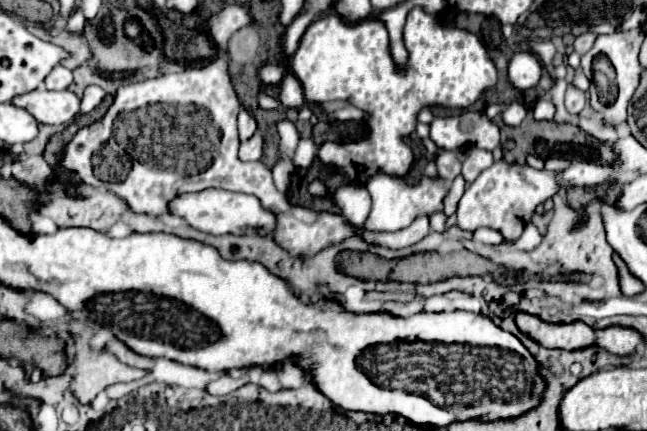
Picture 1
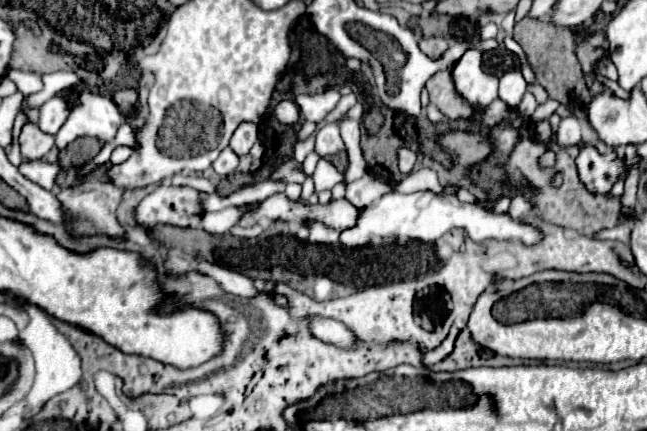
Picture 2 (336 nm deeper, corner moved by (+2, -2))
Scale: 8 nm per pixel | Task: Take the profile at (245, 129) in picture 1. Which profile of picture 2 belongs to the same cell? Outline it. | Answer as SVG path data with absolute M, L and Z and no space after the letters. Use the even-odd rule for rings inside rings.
M243 122L243 124L233 132L229 146L233 148L233 152L235 152L237 156L243 156L243 154L247 154L247 152L251 150L251 146L255 144L255 140L257 140L257 126L251 124L251 122Z

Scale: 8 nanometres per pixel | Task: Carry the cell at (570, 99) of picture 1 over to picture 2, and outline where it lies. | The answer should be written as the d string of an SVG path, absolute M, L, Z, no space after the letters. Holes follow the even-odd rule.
M573 116L563 118L559 122L559 128L557 128L557 144L559 144L559 148L573 146L579 140L581 140L581 126L579 126L577 118L573 118Z

